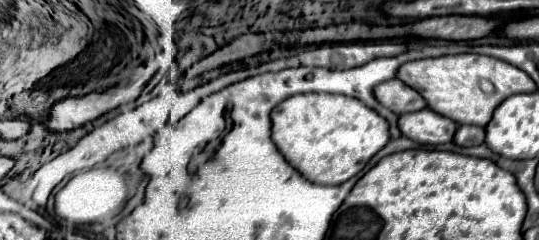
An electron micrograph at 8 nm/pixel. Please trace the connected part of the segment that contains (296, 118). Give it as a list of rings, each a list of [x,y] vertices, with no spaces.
[[[305,93],[281,101],[273,113],[273,143],[307,181],[339,185],[355,177],[389,143],[389,123],[355,97]]]

